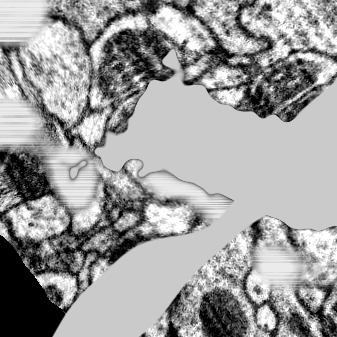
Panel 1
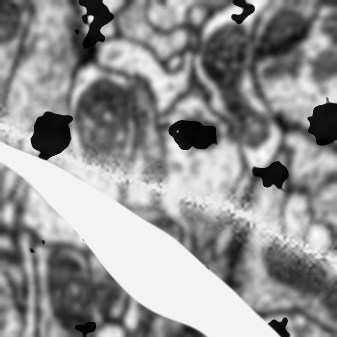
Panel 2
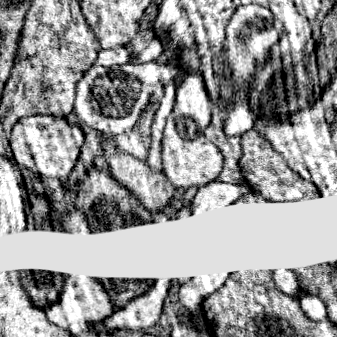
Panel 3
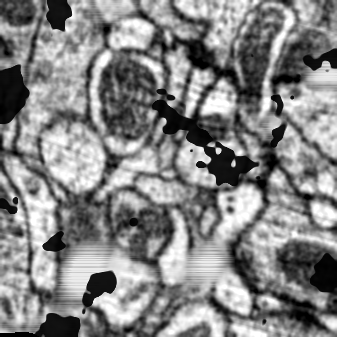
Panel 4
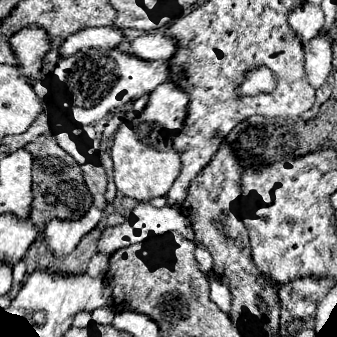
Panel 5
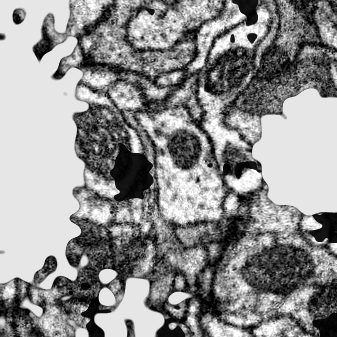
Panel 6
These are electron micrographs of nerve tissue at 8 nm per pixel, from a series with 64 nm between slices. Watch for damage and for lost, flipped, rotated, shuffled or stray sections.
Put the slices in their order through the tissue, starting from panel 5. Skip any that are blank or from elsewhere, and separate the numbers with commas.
5, 3, 4, 1, 2, 6

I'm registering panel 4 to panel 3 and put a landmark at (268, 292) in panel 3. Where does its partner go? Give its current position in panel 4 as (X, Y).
(303, 229)

